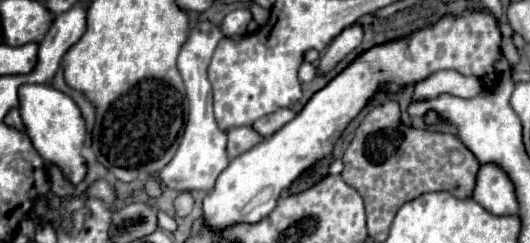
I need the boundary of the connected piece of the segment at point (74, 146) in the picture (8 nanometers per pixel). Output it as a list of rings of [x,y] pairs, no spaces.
[[[22,84],[18,88],[18,98],[20,98],[18,106],[20,116],[36,152],[40,152],[44,160],[56,164],[70,178],[72,184],[84,180],[86,164],[80,154],[80,148],[86,138],[86,128],[74,100],[64,92],[52,88],[50,84]]]

